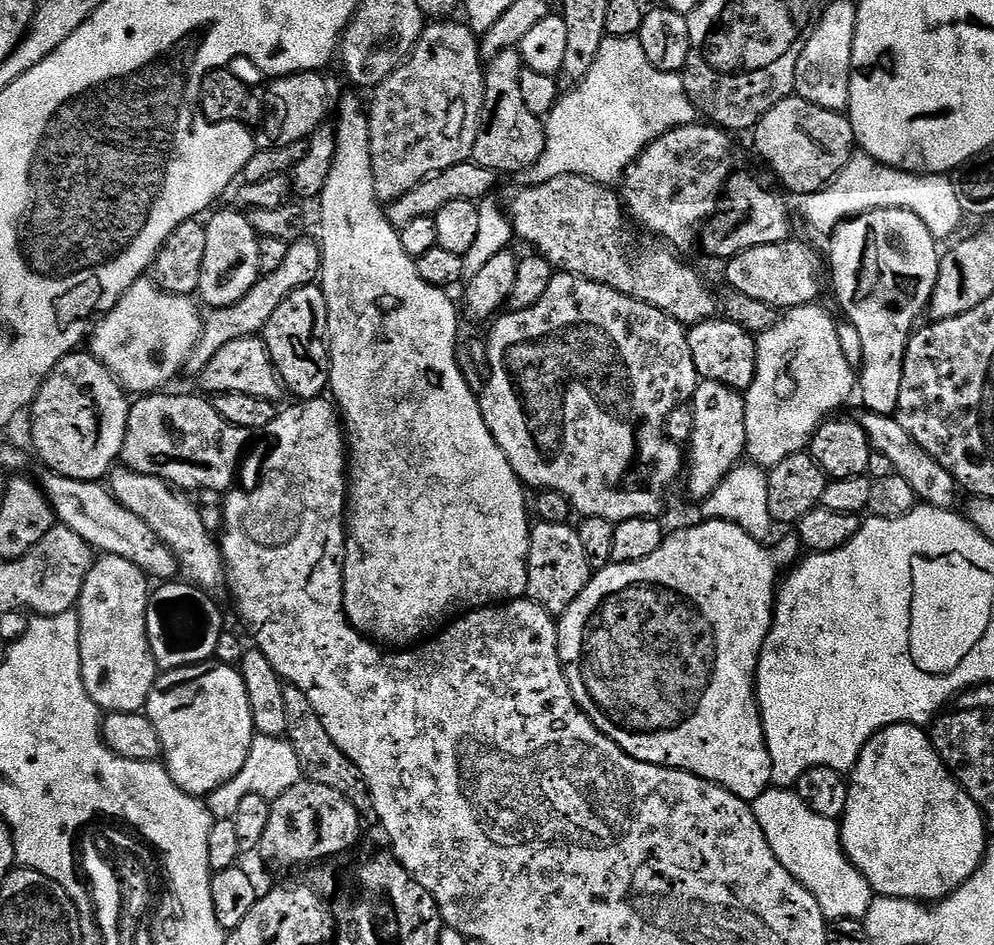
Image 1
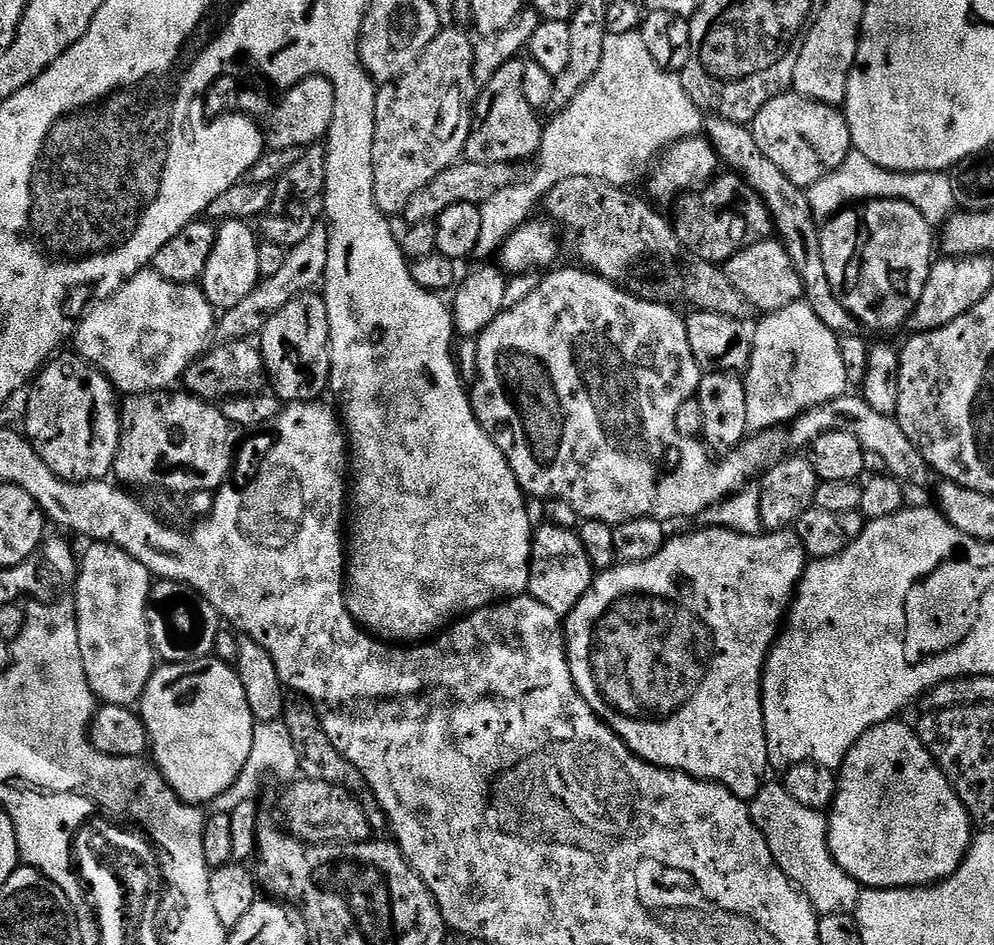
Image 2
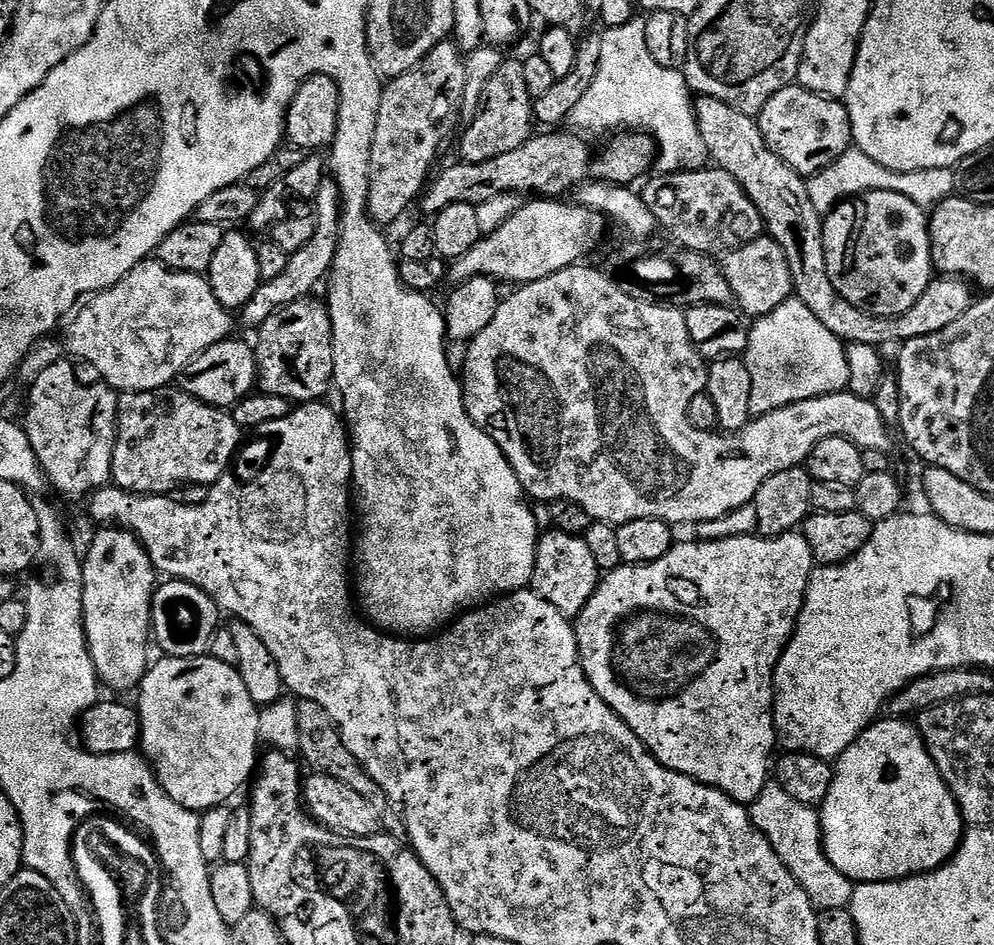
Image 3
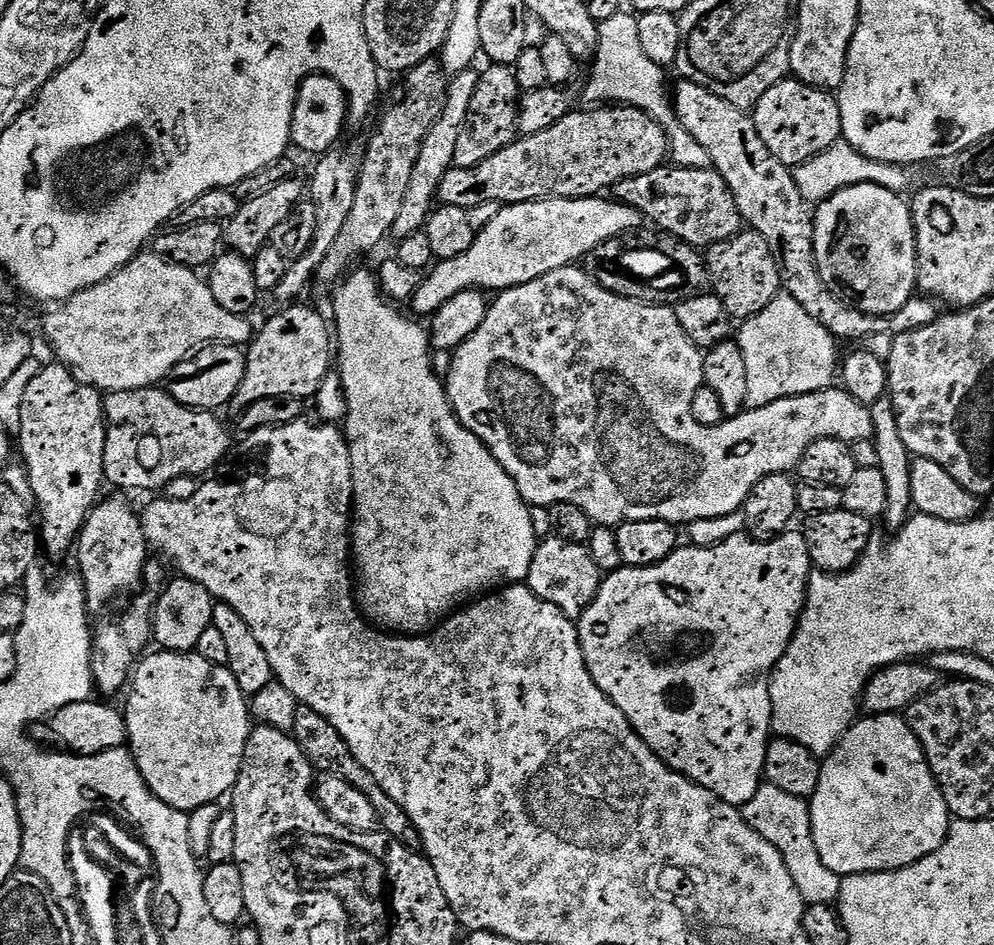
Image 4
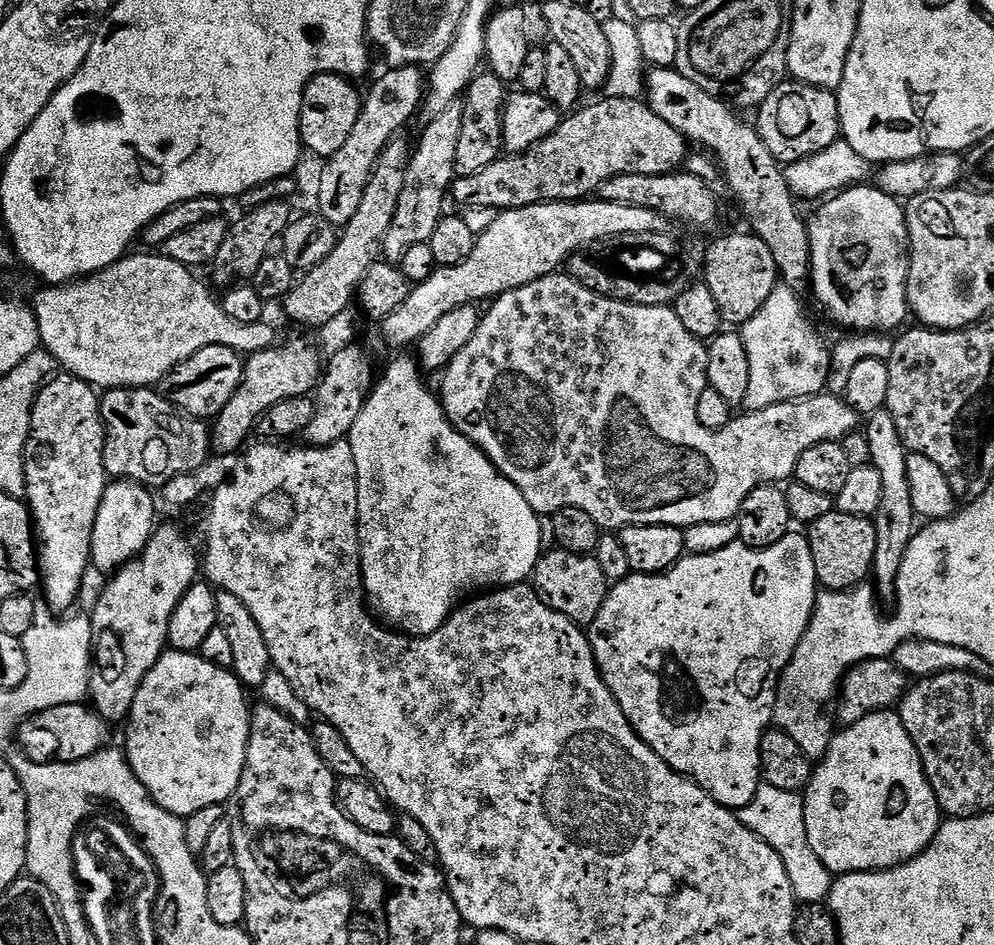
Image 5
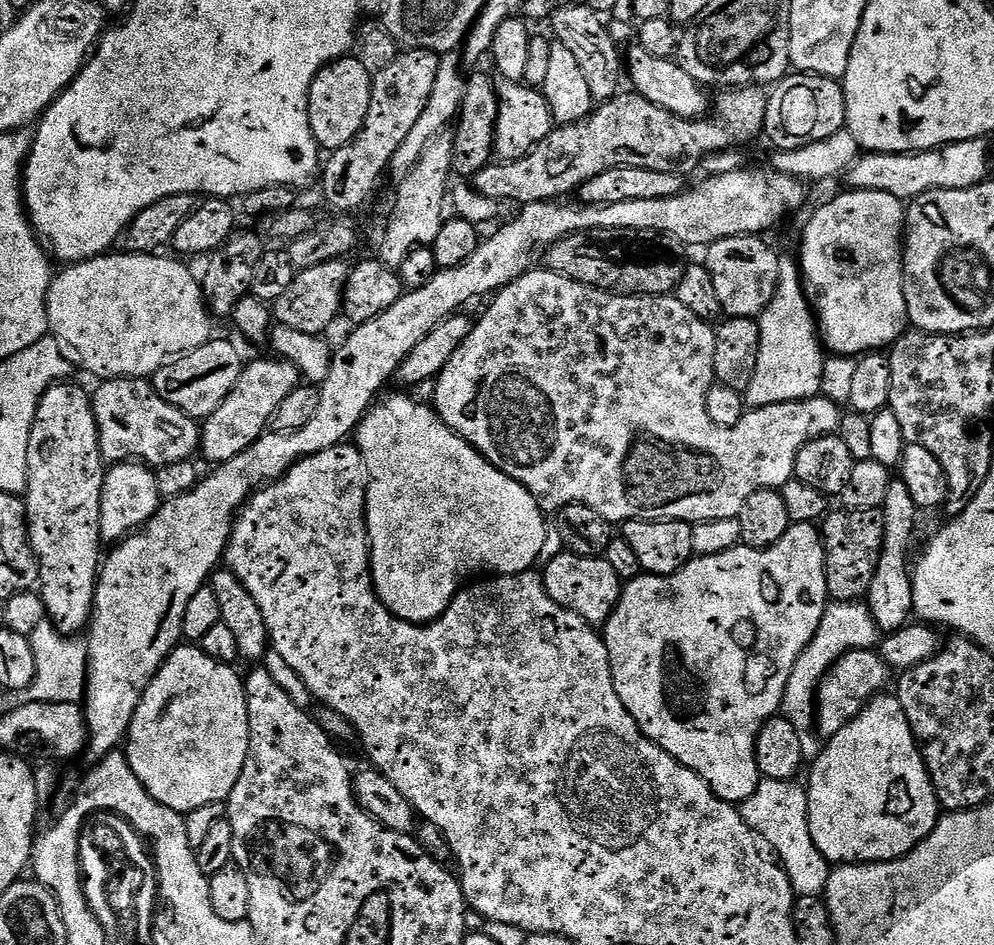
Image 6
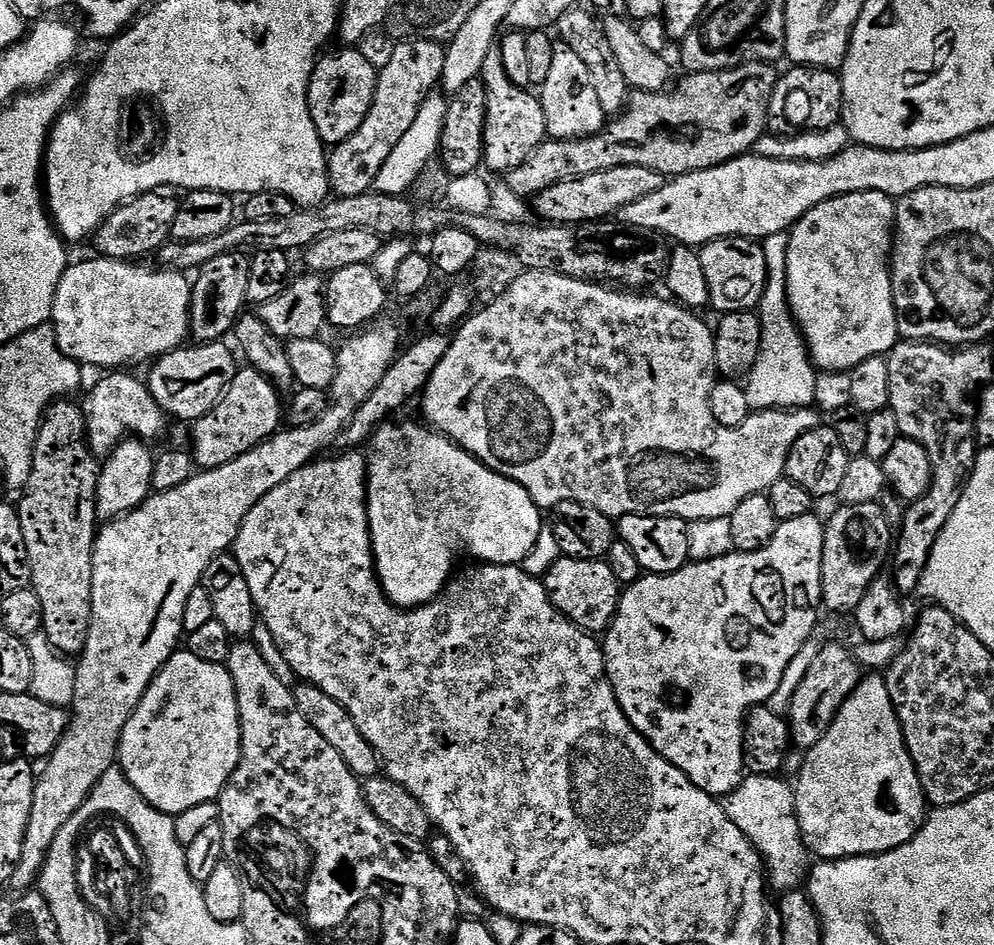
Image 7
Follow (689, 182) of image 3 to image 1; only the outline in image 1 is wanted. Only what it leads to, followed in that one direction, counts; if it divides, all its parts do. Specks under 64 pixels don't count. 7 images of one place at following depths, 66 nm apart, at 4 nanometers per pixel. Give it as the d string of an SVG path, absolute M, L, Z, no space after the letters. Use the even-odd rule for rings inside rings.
M737 170L724 187L716 213L702 229L702 248L704 244L710 255L727 262L746 250L754 250L754 246L781 244L792 235L792 216L788 213L787 202L770 189L763 188L754 177Z

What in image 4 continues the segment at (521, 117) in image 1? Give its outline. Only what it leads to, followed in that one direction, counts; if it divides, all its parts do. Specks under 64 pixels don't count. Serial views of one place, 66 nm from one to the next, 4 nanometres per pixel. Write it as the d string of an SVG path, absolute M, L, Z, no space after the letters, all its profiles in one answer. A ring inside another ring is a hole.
M492 64L480 72L480 81L474 92L474 102L470 102L470 114L462 138L454 154L454 165L458 168L473 168L478 162L486 162L506 146L510 146L518 136L518 114L520 113L520 87L515 71L506 64Z

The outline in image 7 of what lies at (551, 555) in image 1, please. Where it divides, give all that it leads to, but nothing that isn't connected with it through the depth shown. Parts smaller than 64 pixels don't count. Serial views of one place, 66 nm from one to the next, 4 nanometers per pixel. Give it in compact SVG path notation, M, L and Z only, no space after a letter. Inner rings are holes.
M561 555L542 579L550 602L554 602L554 606L567 620L574 621L589 634L607 633L620 605L622 591L622 586L618 578L614 578L614 570L610 570L607 559L575 560Z

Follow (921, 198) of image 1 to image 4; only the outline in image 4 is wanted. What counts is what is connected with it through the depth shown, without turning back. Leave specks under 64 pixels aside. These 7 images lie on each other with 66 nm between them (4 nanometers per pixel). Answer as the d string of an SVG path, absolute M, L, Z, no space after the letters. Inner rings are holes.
M846 142L830 146L830 150L810 158L804 164L795 165L794 168L798 190L810 206L819 206L823 200L828 200L834 194L838 194L838 190L859 184L877 184L883 188L889 188L892 192L907 193L908 176L904 172L907 171L895 164L883 164L866 158L857 148Z

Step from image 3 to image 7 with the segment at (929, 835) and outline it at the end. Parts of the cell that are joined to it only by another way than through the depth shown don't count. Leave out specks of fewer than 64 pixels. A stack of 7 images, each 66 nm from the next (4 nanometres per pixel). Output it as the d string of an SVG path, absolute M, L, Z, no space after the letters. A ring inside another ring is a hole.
M868 674L861 679L860 684L854 690L854 694L841 706L840 712L832 720L832 725L826 730L822 742L818 746L807 749L804 765L800 768L800 781L795 781L796 815L800 818L800 829L804 832L805 841L813 853L820 855L821 861L845 860L848 856L877 856L883 852L894 850L910 838L924 825L926 813L930 805L924 799L924 787L920 781L920 775L916 773L914 762L908 753L908 747L904 745L904 732L900 729L900 719L896 716L896 708L892 705L887 679L880 674Z

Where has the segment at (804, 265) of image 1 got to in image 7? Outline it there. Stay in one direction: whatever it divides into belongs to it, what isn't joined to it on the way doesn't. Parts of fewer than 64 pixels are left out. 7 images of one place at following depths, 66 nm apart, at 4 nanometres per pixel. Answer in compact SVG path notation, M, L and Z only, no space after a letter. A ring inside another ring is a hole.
M722 236L719 240L711 240L699 249L702 258L702 270L706 274L706 282L710 286L710 305L717 308L717 313L750 312L759 309L760 299L766 290L768 271L766 270L766 254L764 244L759 239L747 236Z

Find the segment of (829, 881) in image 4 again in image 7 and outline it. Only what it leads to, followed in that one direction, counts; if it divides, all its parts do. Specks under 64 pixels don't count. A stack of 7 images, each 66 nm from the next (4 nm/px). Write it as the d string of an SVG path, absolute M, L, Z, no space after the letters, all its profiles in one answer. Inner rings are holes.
M745 775L743 783L723 801L726 814L738 830L764 857L766 874L777 893L795 892L808 880L810 849L800 829L800 818L796 815L796 794L791 783L780 780L779 775Z

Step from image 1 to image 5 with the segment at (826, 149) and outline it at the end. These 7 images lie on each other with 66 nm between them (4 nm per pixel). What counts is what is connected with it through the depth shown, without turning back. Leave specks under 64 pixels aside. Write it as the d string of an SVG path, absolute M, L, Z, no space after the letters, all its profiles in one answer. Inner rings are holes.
M780 84L759 104L759 112L760 117L754 120L754 127L762 142L766 142L770 154L774 154L774 158L784 166L826 150L826 146L830 146L842 136L840 107L836 96L829 89L816 88L813 84Z

